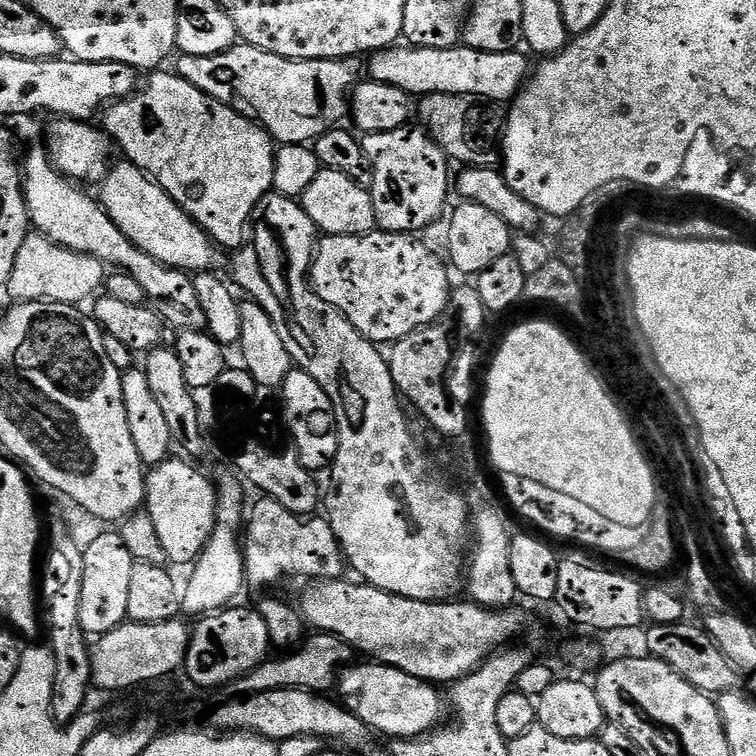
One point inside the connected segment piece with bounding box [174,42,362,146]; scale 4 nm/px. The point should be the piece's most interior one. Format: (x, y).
(295, 101)

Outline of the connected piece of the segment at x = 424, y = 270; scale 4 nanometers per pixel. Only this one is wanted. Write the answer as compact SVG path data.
M373 230L364 236L325 235L316 245L310 265L310 284L318 298L330 302L330 306L340 311L366 339L377 346L391 346L406 338L406 334L414 334L414 330L435 324L447 313L454 283L448 277L449 265L441 260L412 234Z

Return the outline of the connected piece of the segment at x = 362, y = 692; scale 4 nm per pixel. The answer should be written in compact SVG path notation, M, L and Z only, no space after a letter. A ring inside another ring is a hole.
M364 662L368 664L357 663L355 666L345 667L342 675L338 680L338 692L341 692L342 703L344 707L355 712L356 716L363 724L368 725L369 729L385 732L388 738L398 740L415 740L421 736L428 735L441 723L440 720L444 716L444 708L446 712L446 700L435 692L437 689L433 687L427 680L419 680L410 674L406 674L397 668L391 668L389 664L379 662Z

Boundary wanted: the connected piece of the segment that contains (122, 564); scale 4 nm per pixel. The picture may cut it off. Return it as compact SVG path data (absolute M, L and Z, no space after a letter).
M104 530L101 537L84 550L83 554L85 577L82 580L81 626L89 637L99 638L128 620L130 578L137 562L116 530Z

